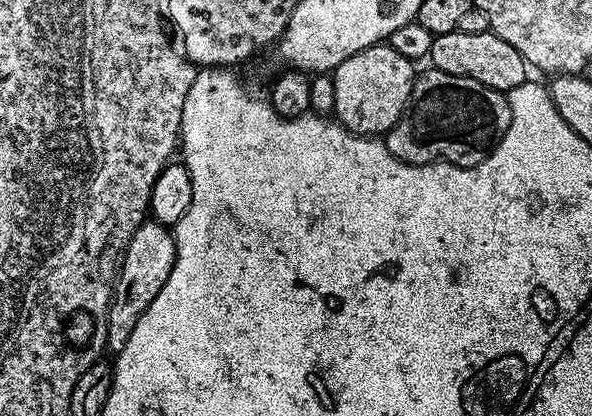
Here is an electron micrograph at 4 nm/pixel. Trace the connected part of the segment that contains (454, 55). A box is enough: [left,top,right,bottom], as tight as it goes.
[428,32,528,92]

